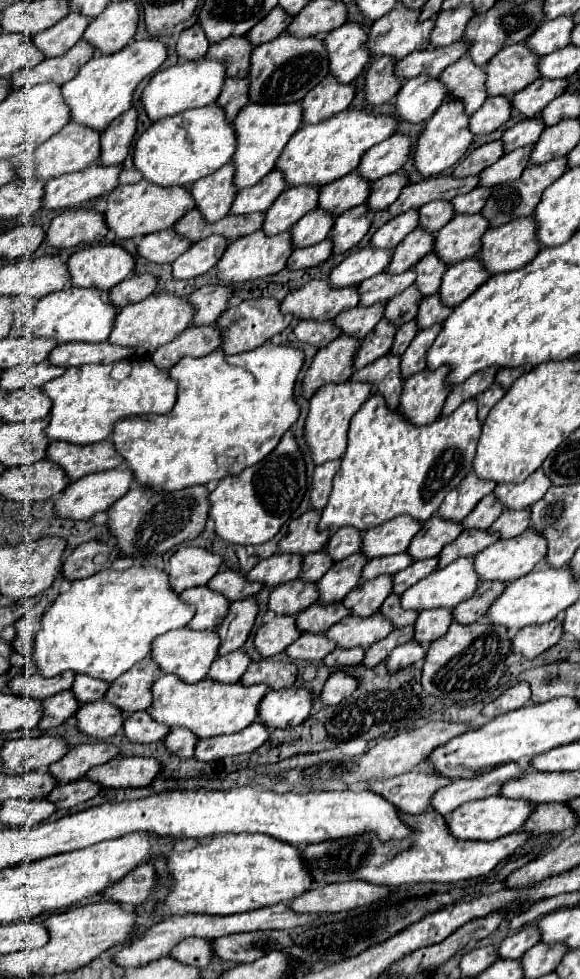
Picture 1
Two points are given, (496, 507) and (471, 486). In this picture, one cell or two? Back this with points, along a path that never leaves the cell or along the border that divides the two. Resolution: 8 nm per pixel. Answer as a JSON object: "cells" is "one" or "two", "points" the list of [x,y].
{"cells":"two","points":[[462,522],[474,510],[474,507],[476,507],[476,505],[484,497],[486,497],[486,495],[493,494]]}

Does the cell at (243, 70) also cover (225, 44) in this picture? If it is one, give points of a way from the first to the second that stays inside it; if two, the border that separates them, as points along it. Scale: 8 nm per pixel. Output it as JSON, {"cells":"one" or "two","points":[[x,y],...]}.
{"cells":"one","points":[[237,57]]}

